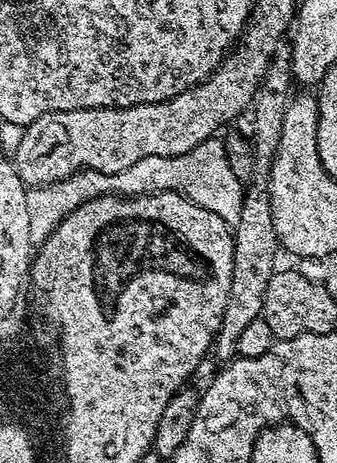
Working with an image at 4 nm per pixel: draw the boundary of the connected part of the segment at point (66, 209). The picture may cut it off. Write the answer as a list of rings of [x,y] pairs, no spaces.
[[[213,138],[194,146],[194,150],[190,150],[186,154],[167,156],[166,158],[142,158],[142,162],[134,162],[134,166],[130,166],[130,170],[122,170],[117,176],[81,170],[74,173],[73,176],[67,176],[65,180],[59,180],[56,184],[29,187],[26,198],[26,214],[30,217],[30,238],[33,245],[38,246],[55,230],[58,222],[62,222],[62,218],[66,218],[66,214],[78,210],[78,206],[82,206],[99,196],[146,196],[149,192],[182,194],[186,198],[190,198],[190,202],[194,202],[206,210],[214,210],[214,214],[218,214],[218,218],[222,218],[229,226],[232,226],[236,222],[237,213],[242,210],[244,189],[245,185],[240,184],[233,171],[230,170],[223,143],[219,139]]]

